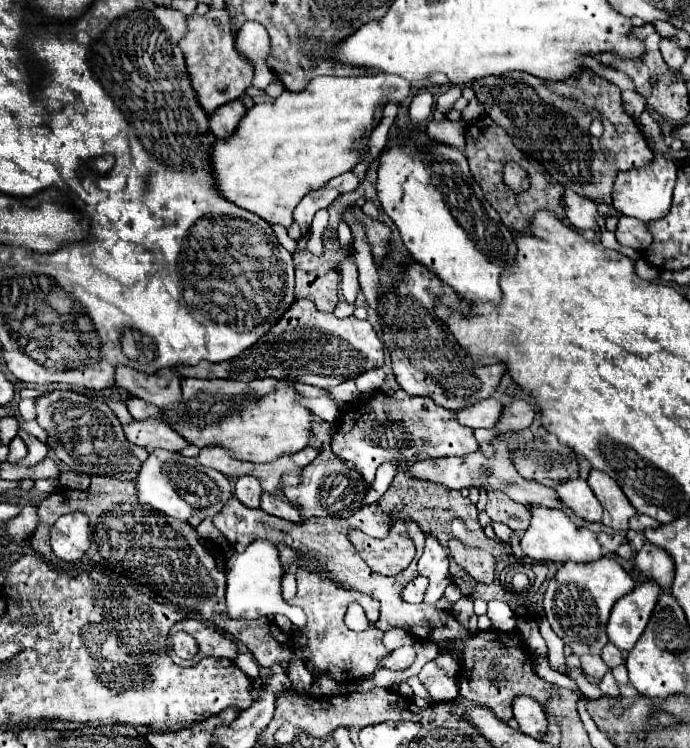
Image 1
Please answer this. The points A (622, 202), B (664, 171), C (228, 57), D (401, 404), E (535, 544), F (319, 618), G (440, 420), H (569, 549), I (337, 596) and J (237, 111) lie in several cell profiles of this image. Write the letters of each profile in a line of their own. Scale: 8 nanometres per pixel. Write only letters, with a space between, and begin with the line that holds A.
A B
C
D G
E H
F I
J

